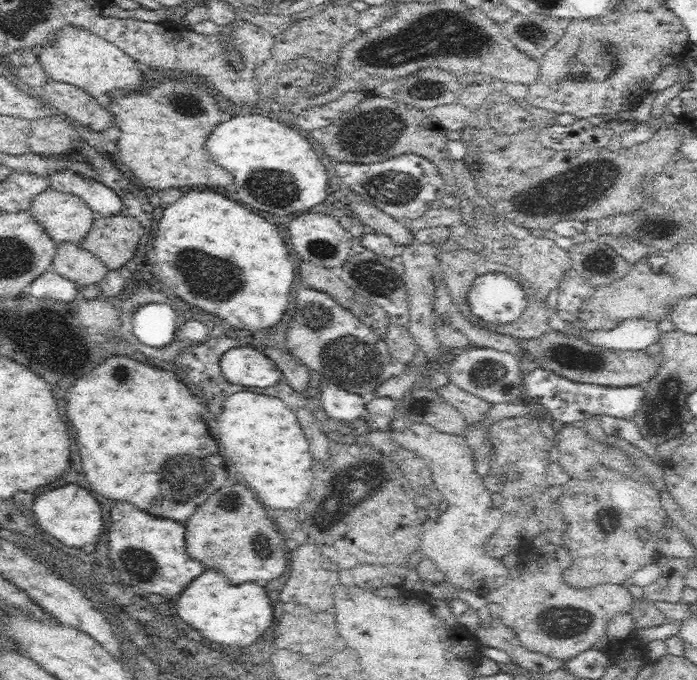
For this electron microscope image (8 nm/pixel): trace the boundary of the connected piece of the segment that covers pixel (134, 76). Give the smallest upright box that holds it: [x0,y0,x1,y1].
[33,23,143,98]

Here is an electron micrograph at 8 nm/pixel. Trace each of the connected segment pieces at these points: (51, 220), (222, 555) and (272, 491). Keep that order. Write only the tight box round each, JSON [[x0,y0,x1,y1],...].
[[28,186,97,243],[186,486,286,584],[218,392,312,508]]

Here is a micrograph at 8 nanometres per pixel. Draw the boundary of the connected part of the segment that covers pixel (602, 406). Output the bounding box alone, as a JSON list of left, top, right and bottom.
[524,366,645,425]

